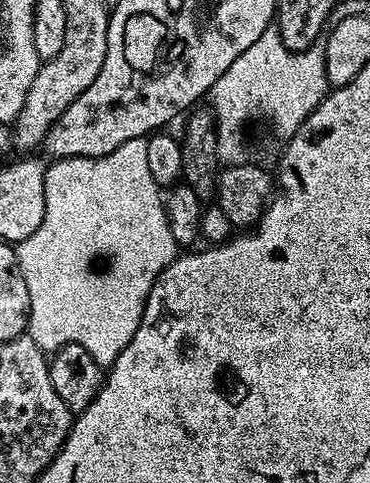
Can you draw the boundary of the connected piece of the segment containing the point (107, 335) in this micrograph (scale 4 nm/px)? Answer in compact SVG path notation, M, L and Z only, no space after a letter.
M146 138L128 140L116 148L116 152L108 152L99 158L59 158L51 161L46 168L44 176L44 220L32 236L28 236L23 242L17 243L18 259L20 260L20 272L24 272L24 281L28 283L28 300L30 301L30 329L28 336L40 347L43 352L59 350L67 344L80 344L85 348L88 356L96 360L96 364L103 368L109 368L128 348L128 340L136 336L136 328L140 328L140 320L144 316L144 308L148 296L152 292L152 284L178 257L179 247L172 244L170 237L170 225L166 219L163 191L154 182L152 168L148 168L148 148Z

